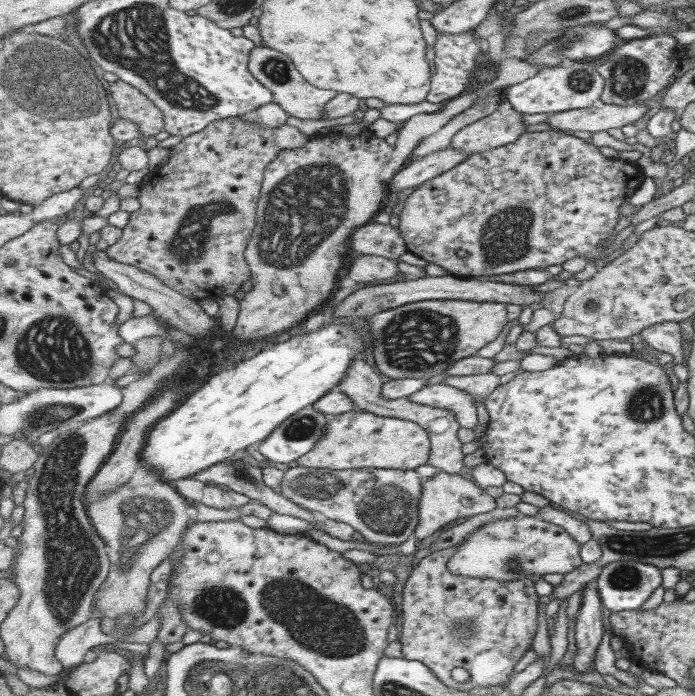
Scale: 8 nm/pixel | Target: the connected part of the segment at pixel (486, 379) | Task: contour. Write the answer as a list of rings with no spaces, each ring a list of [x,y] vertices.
[[[476,374],[474,376],[450,376],[444,380],[448,386],[470,392],[474,397],[476,408],[478,408],[478,418],[480,425],[488,425],[490,423],[490,415],[486,406],[486,401],[491,395],[502,386],[502,376],[498,374]]]

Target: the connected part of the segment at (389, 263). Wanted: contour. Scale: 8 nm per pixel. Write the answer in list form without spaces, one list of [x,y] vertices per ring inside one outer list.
[[[362,255],[351,266],[348,275],[356,282],[376,282],[393,280],[400,273],[400,259]]]

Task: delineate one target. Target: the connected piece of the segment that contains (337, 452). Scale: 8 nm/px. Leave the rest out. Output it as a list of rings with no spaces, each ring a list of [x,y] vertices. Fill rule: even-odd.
[[[364,410],[352,411],[342,415],[333,416],[330,426],[326,428],[320,442],[308,454],[299,458],[300,466],[317,469],[348,470],[355,469],[402,469],[412,470],[424,464],[430,464],[431,452],[436,448],[431,441],[431,434],[422,425],[400,417],[378,416],[378,414]]]

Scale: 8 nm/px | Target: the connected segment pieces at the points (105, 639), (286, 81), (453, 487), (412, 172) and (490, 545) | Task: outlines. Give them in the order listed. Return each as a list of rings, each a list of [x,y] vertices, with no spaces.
[[[92,618],[86,624],[75,628],[70,639],[58,645],[57,656],[64,666],[79,666],[86,660],[86,654],[100,646],[108,644],[113,638],[102,630],[102,618]]]
[[[268,45],[256,47],[251,54],[251,71],[256,78],[263,82],[275,93],[275,102],[281,104],[292,116],[304,120],[326,119],[327,104],[339,95],[338,91],[318,88],[307,79],[296,66],[295,60],[292,60],[288,53],[280,52]]]
[[[439,470],[436,475],[425,479],[423,488],[423,496],[421,501],[421,521],[417,528],[417,536],[421,539],[428,538],[432,534],[436,534],[440,528],[444,528],[446,524],[458,520],[462,517],[478,516],[478,514],[486,514],[498,508],[498,502],[494,496],[486,493],[486,490],[479,486],[474,478],[466,478],[462,474],[452,474]]]
[[[450,146],[446,150],[430,154],[424,159],[413,160],[405,169],[402,169],[390,182],[394,193],[408,188],[417,188],[425,185],[430,179],[438,178],[445,172],[456,168],[468,158],[470,153],[464,153]]]
[[[538,516],[496,519],[475,530],[450,559],[449,568],[472,578],[524,580],[534,574],[568,574],[584,564],[583,545],[563,526]]]

